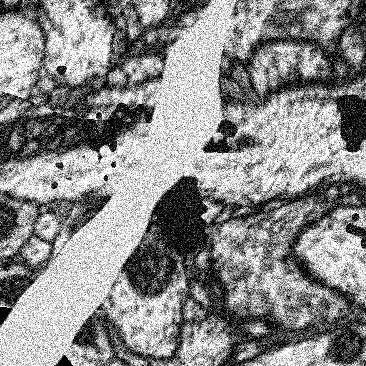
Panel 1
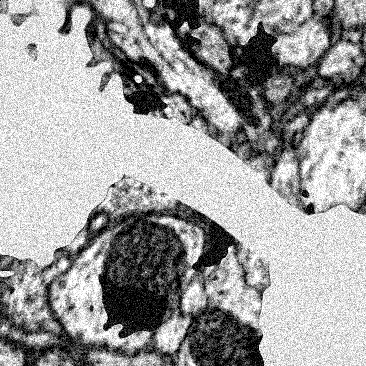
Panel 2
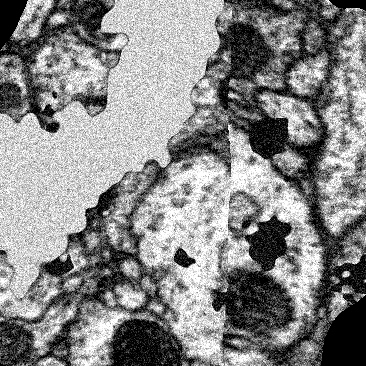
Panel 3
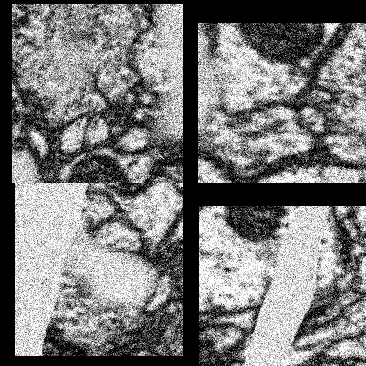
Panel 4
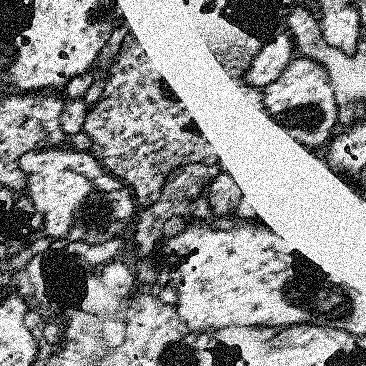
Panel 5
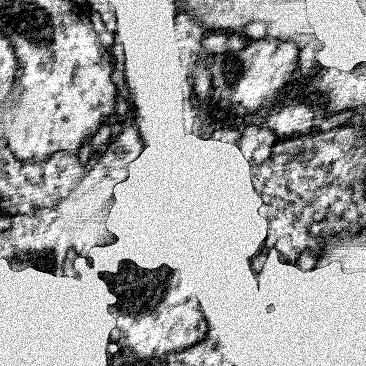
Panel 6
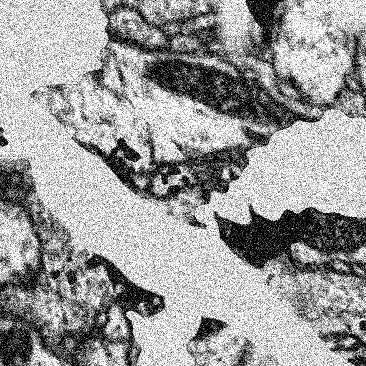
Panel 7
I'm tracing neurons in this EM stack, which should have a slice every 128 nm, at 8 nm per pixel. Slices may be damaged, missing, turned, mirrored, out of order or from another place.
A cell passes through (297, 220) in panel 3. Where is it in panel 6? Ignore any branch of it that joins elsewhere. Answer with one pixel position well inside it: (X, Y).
(64, 74)

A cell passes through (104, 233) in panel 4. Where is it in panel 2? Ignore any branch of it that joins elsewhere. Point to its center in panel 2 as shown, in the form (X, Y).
(176, 108)

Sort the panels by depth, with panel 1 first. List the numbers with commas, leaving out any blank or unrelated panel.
1, 7, 2, 6, 4, 5, 3

